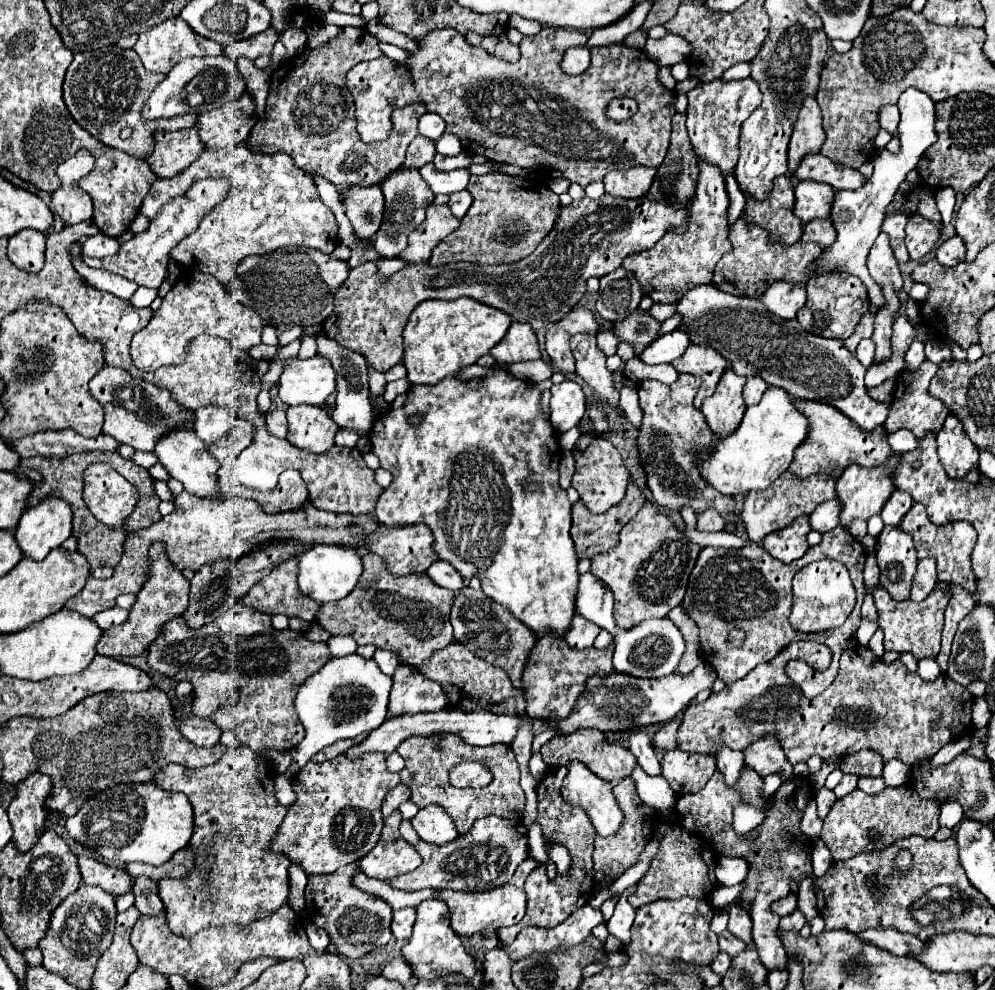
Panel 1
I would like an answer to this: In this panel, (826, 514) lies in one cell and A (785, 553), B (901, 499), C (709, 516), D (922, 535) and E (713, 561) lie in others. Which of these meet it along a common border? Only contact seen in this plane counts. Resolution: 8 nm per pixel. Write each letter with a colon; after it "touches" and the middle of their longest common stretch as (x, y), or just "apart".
A: touches (809, 523)
B: apart
C: apart
D: apart
E: touches (831, 530)

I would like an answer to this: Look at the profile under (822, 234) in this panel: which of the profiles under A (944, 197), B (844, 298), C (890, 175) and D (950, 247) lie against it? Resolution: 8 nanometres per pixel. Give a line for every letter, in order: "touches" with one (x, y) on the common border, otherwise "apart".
A: apart
B: apart
C: touches (835, 233)
D: apart

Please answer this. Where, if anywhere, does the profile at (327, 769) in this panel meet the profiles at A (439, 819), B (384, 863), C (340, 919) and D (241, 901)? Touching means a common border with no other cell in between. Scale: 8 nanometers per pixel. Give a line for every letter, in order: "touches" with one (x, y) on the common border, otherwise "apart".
A: apart
B: touches (376, 843)
C: touches (334, 871)
D: touches (272, 836)

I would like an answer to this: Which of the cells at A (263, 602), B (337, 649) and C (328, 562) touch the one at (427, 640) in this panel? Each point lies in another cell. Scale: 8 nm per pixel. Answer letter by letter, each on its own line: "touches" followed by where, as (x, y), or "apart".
A: touches (316, 613)
B: touches (347, 635)
C: touches (351, 590)

